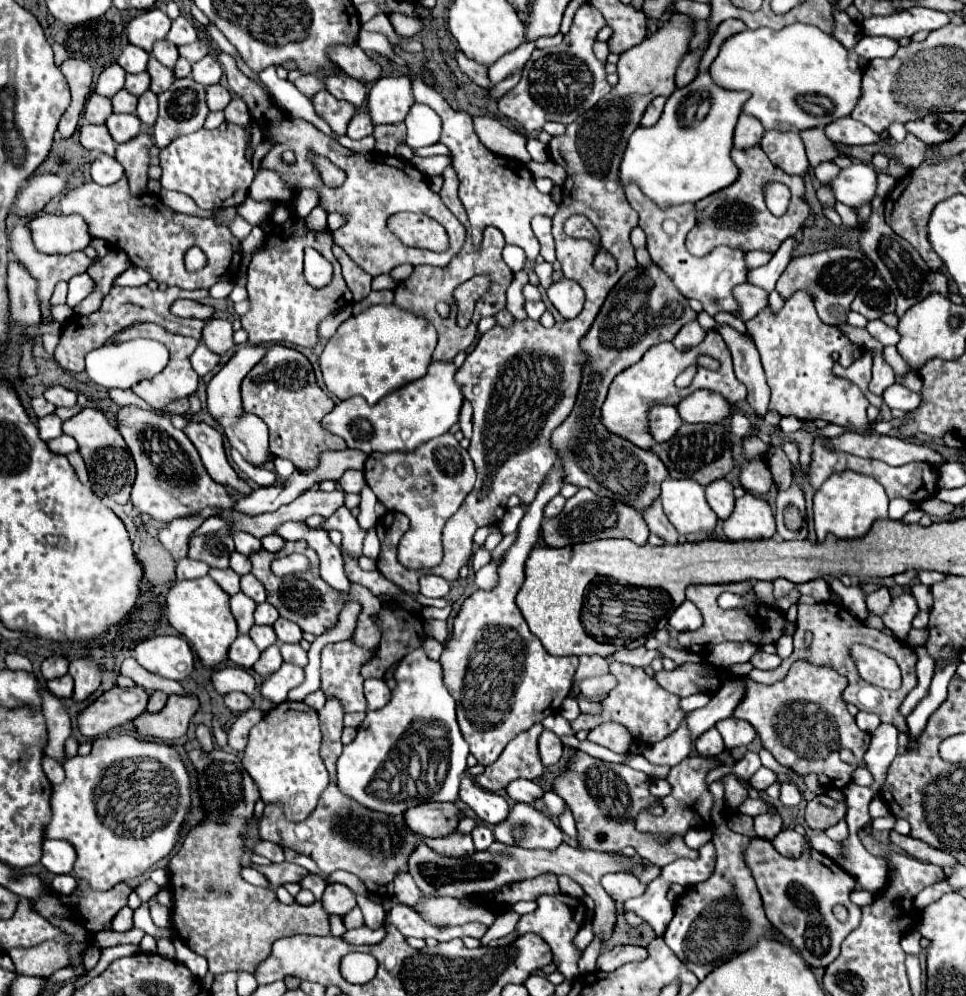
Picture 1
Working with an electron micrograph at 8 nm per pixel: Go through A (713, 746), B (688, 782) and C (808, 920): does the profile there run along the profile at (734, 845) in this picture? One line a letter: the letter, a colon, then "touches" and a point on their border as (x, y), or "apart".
A: apart
B: touches (712, 796)
C: touches (757, 887)

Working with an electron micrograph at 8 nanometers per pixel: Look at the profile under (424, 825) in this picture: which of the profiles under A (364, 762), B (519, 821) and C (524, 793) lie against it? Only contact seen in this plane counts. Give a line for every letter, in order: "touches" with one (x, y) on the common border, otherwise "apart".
A: touches (430, 801)
B: apart
C: apart

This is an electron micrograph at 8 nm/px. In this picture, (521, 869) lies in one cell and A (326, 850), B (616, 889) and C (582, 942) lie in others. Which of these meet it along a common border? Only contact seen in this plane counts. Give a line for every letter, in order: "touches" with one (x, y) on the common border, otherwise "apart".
A: touches (411, 853)
B: touches (604, 888)
C: touches (591, 926)

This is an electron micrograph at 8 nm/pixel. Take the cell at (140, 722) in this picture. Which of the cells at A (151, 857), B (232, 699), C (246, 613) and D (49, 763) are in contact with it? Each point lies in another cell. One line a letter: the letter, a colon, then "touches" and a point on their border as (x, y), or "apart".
A: touches (145, 739)
B: apart
C: apart
D: apart

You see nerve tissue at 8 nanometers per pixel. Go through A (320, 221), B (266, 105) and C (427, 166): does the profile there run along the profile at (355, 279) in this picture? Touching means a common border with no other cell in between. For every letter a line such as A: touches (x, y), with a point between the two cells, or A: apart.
A: apart
B: touches (353, 261)
C: apart

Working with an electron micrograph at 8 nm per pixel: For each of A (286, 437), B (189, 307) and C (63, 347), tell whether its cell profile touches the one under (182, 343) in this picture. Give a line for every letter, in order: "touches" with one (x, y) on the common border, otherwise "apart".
A: apart
B: apart
C: touches (162, 327)

